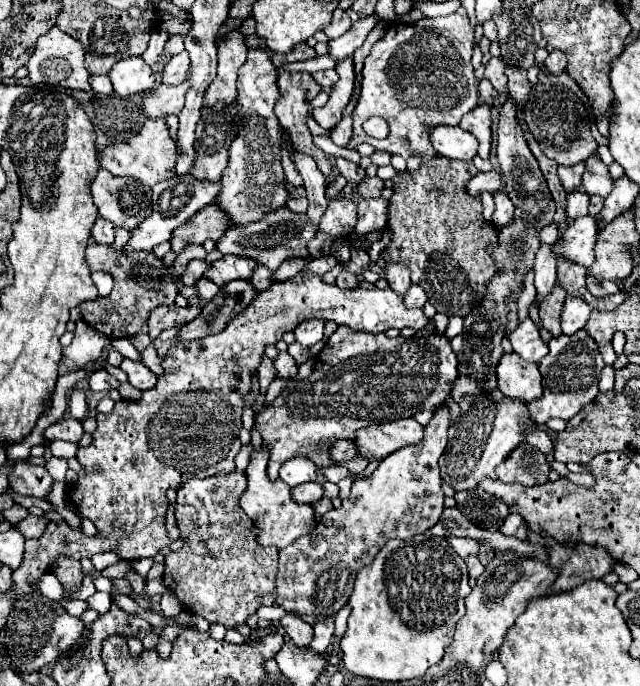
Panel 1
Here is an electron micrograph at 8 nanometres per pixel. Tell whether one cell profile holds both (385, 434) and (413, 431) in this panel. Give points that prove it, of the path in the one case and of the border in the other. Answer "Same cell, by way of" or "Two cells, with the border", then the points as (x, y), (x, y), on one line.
Same cell, by way of (398, 432)

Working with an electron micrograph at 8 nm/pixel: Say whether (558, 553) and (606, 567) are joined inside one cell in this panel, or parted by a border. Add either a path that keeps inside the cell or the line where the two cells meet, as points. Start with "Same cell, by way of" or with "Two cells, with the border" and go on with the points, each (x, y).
Same cell, by way of (599, 557)

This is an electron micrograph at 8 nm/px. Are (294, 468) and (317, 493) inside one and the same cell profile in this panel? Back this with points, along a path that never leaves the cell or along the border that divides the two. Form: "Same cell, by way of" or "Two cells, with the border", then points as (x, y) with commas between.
Two cells, with the border (292, 488), (296, 487), (297, 485), (302, 485), (303, 483), (313, 482), (320, 479)

